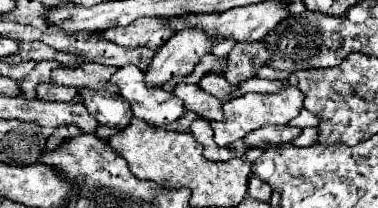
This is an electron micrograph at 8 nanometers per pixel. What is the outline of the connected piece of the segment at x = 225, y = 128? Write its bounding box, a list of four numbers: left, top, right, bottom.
[210,84,302,146]

